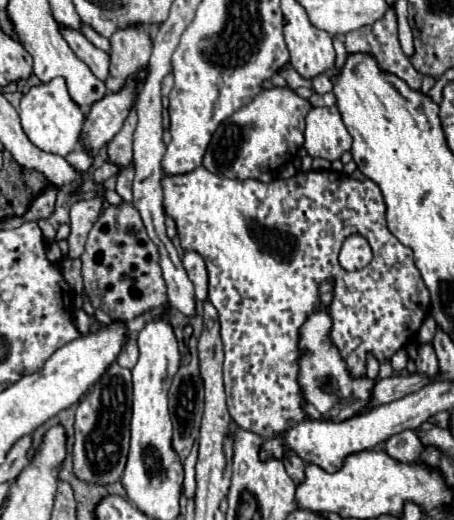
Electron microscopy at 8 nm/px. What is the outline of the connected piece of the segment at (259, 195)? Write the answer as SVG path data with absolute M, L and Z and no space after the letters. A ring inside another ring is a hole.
M197 167L189 173L183 175L163 175L161 177L161 185L163 185L163 209L165 215L175 219L177 225L177 235L181 239L181 247L185 251L197 251L207 265L207 273L209 273L209 301L215 305L215 309L219 311L219 319L221 319L221 339L224 349L224 362L223 362L223 381L225 391L227 391L227 407L229 413L233 417L233 421L247 429L247 431L255 431L259 435L263 435L265 439L279 435L291 427L295 427L297 423L305 421L305 413L301 409L301 391L297 385L297 359L299 359L299 351L297 351L297 341L299 341L299 327L303 325L303 319L307 319L307 315L311 311L315 311L315 307L319 307L319 295L315 295L315 287L319 287L319 283L323 279L335 279L335 299L331 303L331 317L333 317L333 329L331 329L331 339L333 343L339 347L343 359L347 359L349 371L353 375L363 375L365 373L365 359L367 353L375 353L375 357L379 361L383 359L391 359L391 355L395 351L399 351L401 347L407 345L407 341L413 337L413 331L417 333L423 319L429 313L429 291L421 281L421 273L415 267L413 261L413 251L405 245L401 245L395 235L391 235L391 231L387 229L387 221L385 221L385 203L383 203L383 195L379 191L379 187L365 179L365 181L357 181L345 173L337 173L337 171L301 171L291 179L275 179L269 183L261 183L257 179L245 179L245 181L237 181L237 179L223 179L217 175L211 175L205 167ZM361 233L369 239L371 249L373 249L373 261L363 267L361 271L345 271L339 261L339 249L345 241L345 237Z

